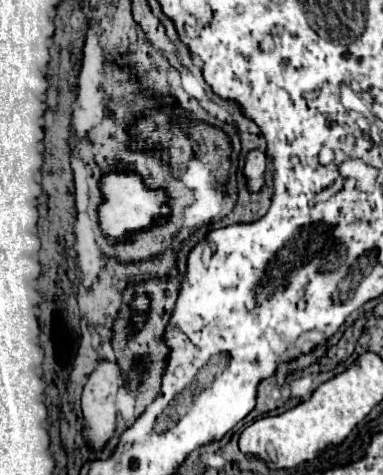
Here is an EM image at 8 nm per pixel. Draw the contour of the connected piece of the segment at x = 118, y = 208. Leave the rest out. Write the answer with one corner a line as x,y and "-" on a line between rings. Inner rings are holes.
108,174
100,184
104,192
104,202
100,206
100,222
106,238
111,244
124,240
130,232
138,232
153,226
154,218
168,214
166,194
162,190
152,192
142,186
140,176
136,174
-
136,210
136,212
134,212

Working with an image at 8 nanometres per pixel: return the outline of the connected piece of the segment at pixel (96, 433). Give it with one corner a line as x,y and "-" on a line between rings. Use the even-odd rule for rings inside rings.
100,360
82,392
84,438
88,446
100,450
114,434
116,426
116,394
120,388
120,366

